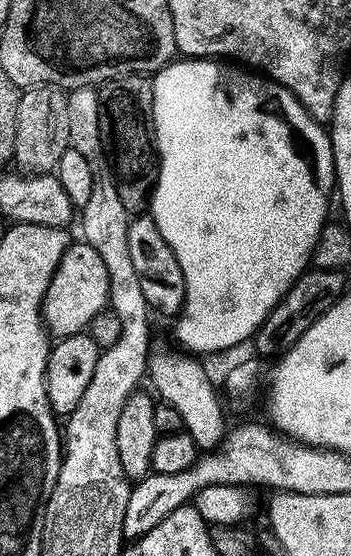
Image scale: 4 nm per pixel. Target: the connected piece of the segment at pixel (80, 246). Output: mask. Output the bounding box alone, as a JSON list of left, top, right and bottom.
[42,241,109,341]

